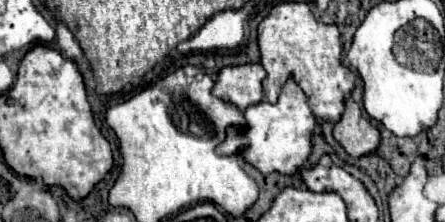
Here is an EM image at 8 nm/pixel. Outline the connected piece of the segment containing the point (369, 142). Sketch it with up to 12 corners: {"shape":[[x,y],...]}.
{"shape":[[348,98],[334,138],[354,158],[374,152],[378,128]]}

